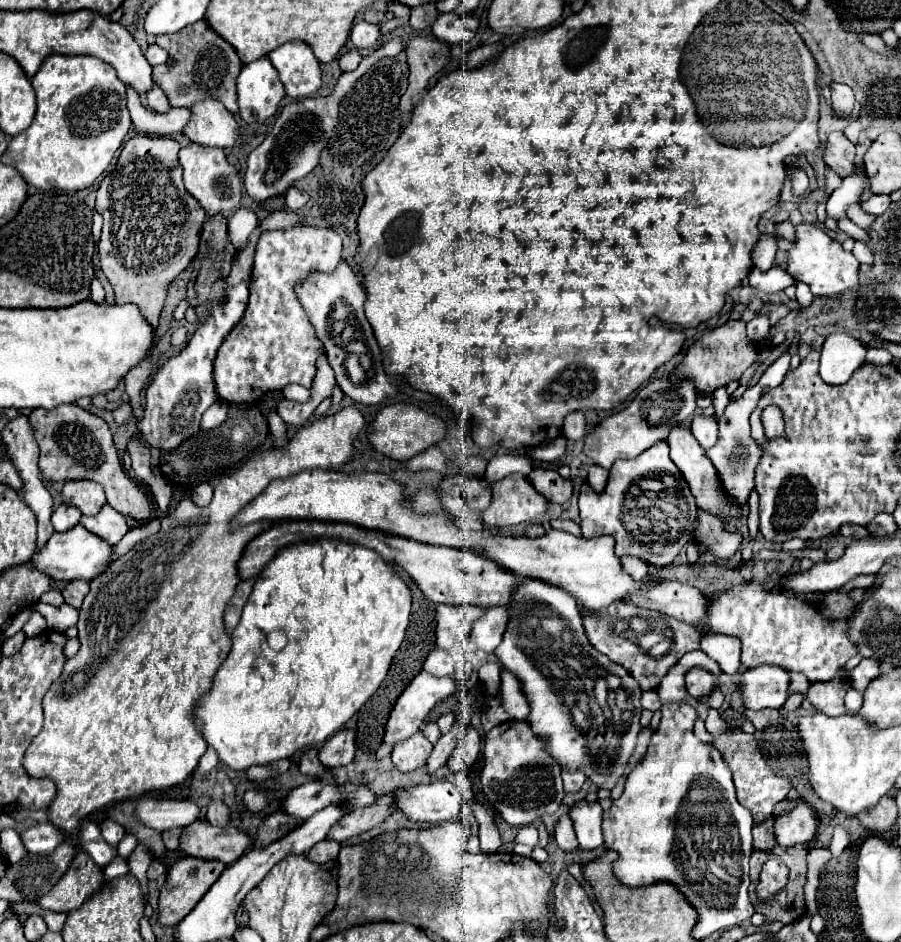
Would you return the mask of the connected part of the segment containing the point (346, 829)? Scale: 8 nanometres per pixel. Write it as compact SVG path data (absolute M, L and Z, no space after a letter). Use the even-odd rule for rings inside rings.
M382 795L374 805L370 807L360 807L350 811L348 817L344 817L340 823L336 823L336 827L332 827L332 831L328 833L328 839L334 841L346 841L350 837L362 835L364 831L370 831L374 827L378 827L380 823L384 823L396 809L394 809L394 795Z

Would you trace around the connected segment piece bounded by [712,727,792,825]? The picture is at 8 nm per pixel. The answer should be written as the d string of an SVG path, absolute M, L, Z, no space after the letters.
M732 727L726 733L712 735L712 745L724 755L724 759L728 761L728 765L732 769L738 803L744 805L752 813L756 825L762 823L764 819L768 819L772 815L772 811L774 811L774 805L780 803L780 801L784 801L786 795L788 795L788 791L792 789L792 785L788 783L788 779L780 779L780 777L776 777L768 769L762 753L758 751L758 745L756 745L754 735L744 733L740 727Z

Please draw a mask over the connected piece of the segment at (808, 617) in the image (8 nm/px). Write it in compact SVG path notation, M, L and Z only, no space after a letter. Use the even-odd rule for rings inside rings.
M760 583L738 585L728 591L716 593L712 599L712 615L704 623L704 631L734 635L742 641L742 665L752 669L756 665L780 665L788 671L802 671L812 683L830 681L858 651L848 639L846 621L828 621L820 609L796 599L794 595L776 595L764 591Z

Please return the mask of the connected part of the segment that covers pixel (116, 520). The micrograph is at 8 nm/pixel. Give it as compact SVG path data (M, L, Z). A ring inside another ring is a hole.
M108 503L100 509L98 515L82 517L80 525L84 525L88 531L92 531L100 539L108 541L110 545L116 545L130 531L126 517L122 513L118 513L116 509L112 509Z

